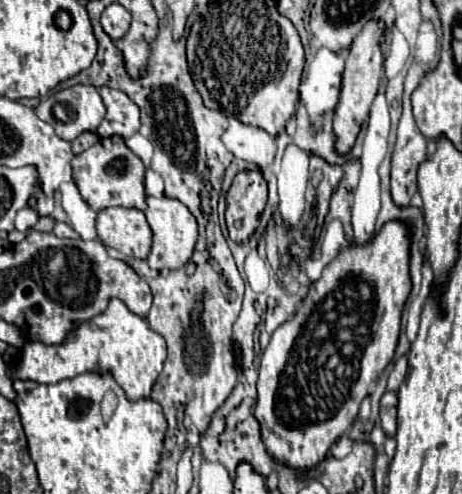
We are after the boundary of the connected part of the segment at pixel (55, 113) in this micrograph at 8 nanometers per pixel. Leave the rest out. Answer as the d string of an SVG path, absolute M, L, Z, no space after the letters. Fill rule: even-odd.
M78 84L44 100L36 114L40 120L52 124L62 140L72 142L82 132L96 132L106 116L106 108L98 88Z

